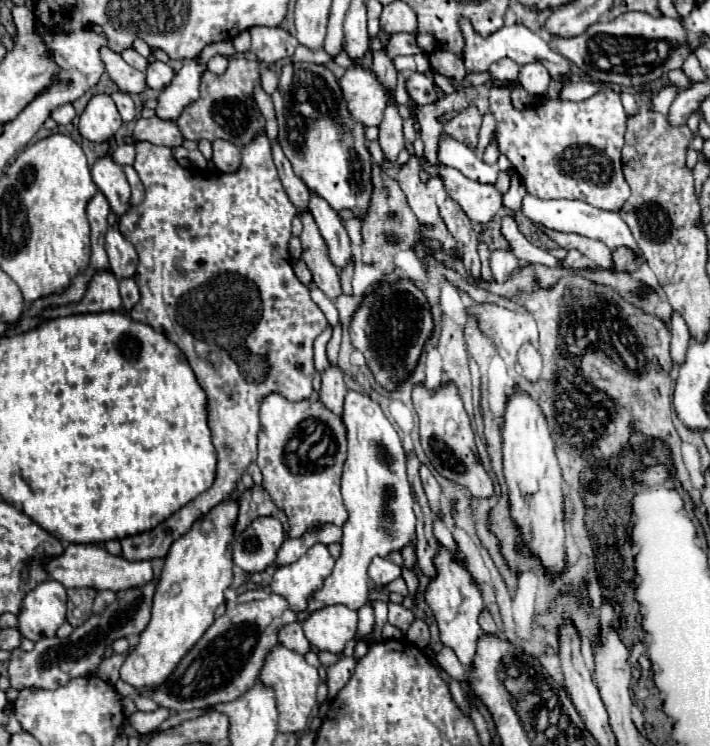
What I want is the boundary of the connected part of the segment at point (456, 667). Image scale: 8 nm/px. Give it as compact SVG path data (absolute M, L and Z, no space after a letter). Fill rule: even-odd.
M443 646L443 650L441 650L439 656L437 656L437 662L439 662L441 668L445 668L445 670L455 678L455 680L465 682L467 668L459 662L459 658L455 656L455 652L453 652L449 646Z

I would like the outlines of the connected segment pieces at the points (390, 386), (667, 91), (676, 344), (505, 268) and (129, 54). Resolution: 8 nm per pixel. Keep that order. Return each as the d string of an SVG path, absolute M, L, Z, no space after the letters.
M409 280L379 282L379 286L361 300L349 324L353 348L365 356L365 362L375 376L375 382L387 392L393 392L403 382L407 382L431 334L433 334L431 306L425 294Z
M671 86L663 88L663 90L657 94L657 98L649 102L649 108L655 110L655 112L659 112L659 114L667 114L667 110L669 110L669 106L671 106L675 94L677 94L675 88L671 88Z
M673 314L671 320L671 358L677 366L681 366L685 362L685 354L687 354L687 346L689 346L689 330L683 322L683 318L679 318L679 314Z
M493 250L489 258L489 266L491 266L493 280L497 280L499 284L507 282L513 276L513 272L523 268L521 260L511 250Z
M125 48L125 50L121 52L121 56L123 56L123 60L125 60L127 64L131 64L131 66L135 66L137 70L145 72L145 68L147 68L147 58L143 58L137 50L133 50L133 48Z

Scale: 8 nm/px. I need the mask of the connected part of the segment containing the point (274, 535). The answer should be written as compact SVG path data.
M257 518L233 544L233 560L245 572L263 572L277 558L285 540L283 524L277 518Z

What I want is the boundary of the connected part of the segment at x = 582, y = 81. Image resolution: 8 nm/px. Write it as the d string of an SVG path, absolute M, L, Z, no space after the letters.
M579 78L577 82L567 84L559 92L559 98L561 100L571 100L571 102L581 102L581 100L587 100L587 98L599 94L599 92L603 92L603 86L595 86L587 78Z

